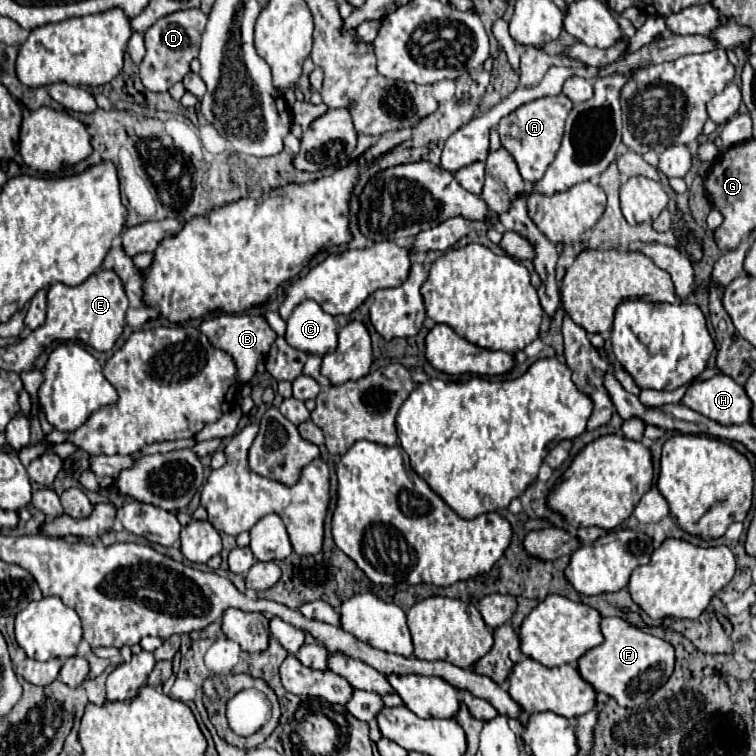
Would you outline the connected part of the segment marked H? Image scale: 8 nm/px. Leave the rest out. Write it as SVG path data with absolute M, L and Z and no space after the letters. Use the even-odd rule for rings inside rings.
M714 375L712 379L690 383L684 397L682 397L682 405L690 407L692 411L702 413L704 417L708 417L708 419L712 419L716 423L722 423L722 425L746 423L750 419L750 409L752 409L752 401L748 399L744 387L738 385L728 375Z

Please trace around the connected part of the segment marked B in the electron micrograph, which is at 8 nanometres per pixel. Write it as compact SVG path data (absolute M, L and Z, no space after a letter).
M222 313L222 315L216 315L216 317L210 317L206 319L202 325L200 325L200 331L210 337L212 345L230 353L238 365L238 379L242 383L248 383L254 379L256 375L256 365L258 365L258 359L262 359L270 345L274 343L276 339L276 333L270 329L270 325L266 323L264 317L260 315L236 315L236 313Z

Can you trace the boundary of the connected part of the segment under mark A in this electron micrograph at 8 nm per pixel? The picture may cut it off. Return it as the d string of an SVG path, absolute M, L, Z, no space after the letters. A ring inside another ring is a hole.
M560 93L556 97L542 97L542 99L524 103L516 111L500 119L498 135L500 135L502 147L514 157L524 181L536 183L544 177L546 169L554 161L554 155L560 147L562 133L564 133L564 121L570 109L572 109L572 101Z

